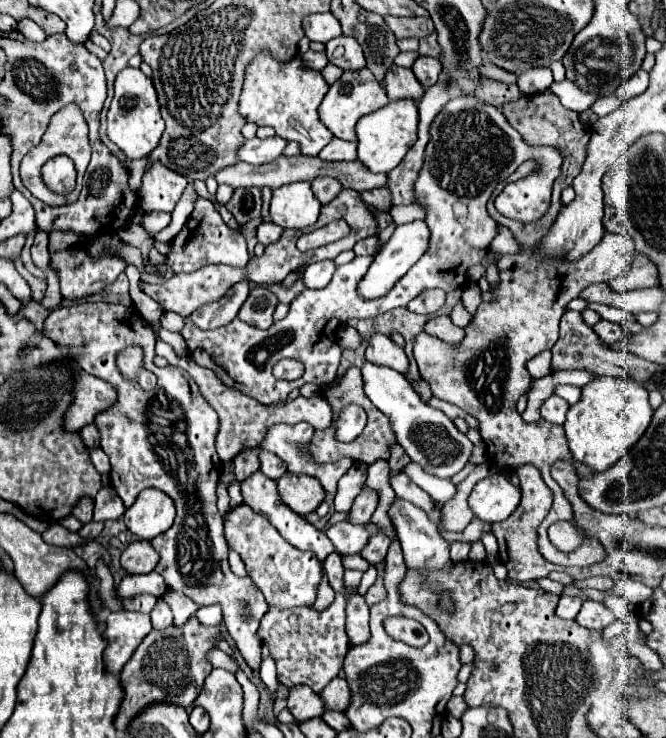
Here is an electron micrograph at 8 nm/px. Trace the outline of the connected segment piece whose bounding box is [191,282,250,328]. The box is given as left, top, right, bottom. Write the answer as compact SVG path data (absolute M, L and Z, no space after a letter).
M239 282L232 286L228 292L218 301L211 302L197 309L191 314L191 320L199 328L217 328L223 324L229 324L243 306L243 302L249 296L250 287L247 282Z

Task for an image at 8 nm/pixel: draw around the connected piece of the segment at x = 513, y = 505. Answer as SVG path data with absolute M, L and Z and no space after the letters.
M493 474L491 478L481 480L473 488L469 496L469 506L477 518L493 524L509 518L517 510L519 500L521 500L521 488L513 486L509 478Z

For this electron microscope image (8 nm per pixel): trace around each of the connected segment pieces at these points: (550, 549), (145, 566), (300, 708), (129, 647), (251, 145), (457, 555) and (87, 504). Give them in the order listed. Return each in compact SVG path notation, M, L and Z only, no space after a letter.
M545 520L537 528L537 546L539 546L541 556L547 562L553 562L559 566L591 566L591 564L601 562L605 558L605 550L595 538L587 538L587 542L583 542L573 552L557 550L547 538L547 528L549 528L549 522L545 522Z
M133 542L129 544L121 554L121 566L129 574L149 574L155 570L159 562L157 550L151 546L151 542Z
M307 686L291 688L287 702L289 702L287 708L291 710L295 720L299 720L299 722L307 722L311 718L321 718L323 710L327 710L321 696L311 692L311 688L307 688Z
M111 612L107 618L107 652L105 664L107 672L119 674L121 668L127 664L135 648L143 642L143 638L151 632L151 618L149 614L139 612Z
M275 136L275 138L267 138L267 140L245 140L243 148L239 148L239 162L247 162L247 164L265 164L271 162L273 158L281 156L283 148L287 146L287 140Z
M454 542L450 545L450 556L454 562L468 560L468 554L471 548L469 543Z
M79 500L79 504L71 512L77 520L87 524L93 518L93 500Z

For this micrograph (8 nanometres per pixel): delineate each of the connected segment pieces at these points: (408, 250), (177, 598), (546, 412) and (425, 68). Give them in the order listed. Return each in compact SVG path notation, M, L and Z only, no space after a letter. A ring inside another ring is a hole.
M415 220L415 222L407 222L407 224L397 226L393 236L389 238L389 242L375 256L375 262L371 264L367 276L359 282L361 296L367 300L377 298L377 296L385 296L393 288L393 284L399 278L403 278L407 274L407 270L419 260L419 256L423 256L423 252L427 252L427 244L429 244L429 228L427 228L425 220Z
M167 592L165 602L171 606L175 622L185 622L195 610L199 610L199 604L195 604L189 596L183 596L183 592Z
M551 396L543 402L541 406L541 416L551 422L551 424L559 424L563 426L565 424L565 414L569 410L569 404L563 400L563 398L557 398L557 396Z
M421 56L421 58L417 58L417 60L415 60L415 64L413 64L413 68L411 68L411 70L415 72L417 80L419 80L425 88L429 88L429 86L437 84L441 68L443 68L443 66L441 66L441 62L439 62L437 58Z

